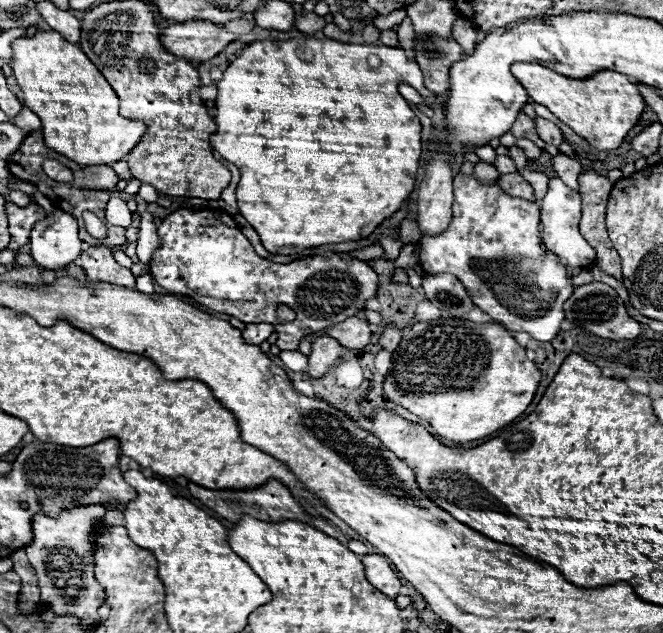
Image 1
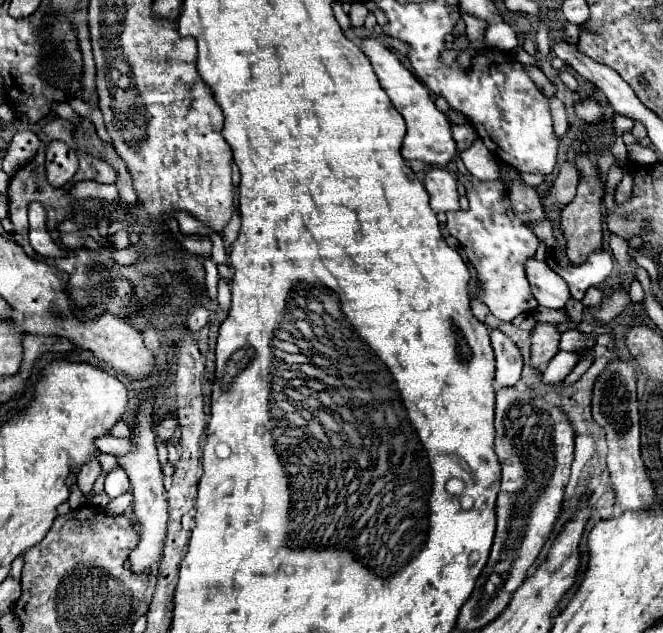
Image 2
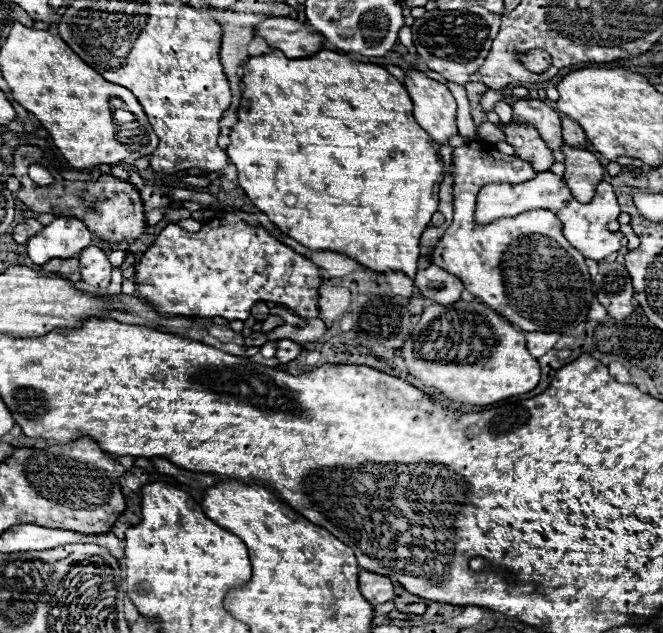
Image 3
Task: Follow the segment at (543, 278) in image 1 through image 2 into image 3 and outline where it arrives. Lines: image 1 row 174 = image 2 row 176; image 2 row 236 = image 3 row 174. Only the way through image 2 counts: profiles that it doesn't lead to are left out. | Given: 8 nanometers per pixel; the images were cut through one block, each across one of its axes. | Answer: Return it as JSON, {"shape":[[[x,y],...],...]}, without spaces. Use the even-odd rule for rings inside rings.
{"shape":[[[472,140],[466,142],[460,148],[454,148],[454,220],[444,232],[442,240],[436,244],[432,252],[432,262],[446,272],[454,274],[460,278],[466,286],[468,292],[472,292],[476,298],[480,298],[484,304],[494,308],[500,316],[508,318],[512,324],[520,326],[524,332],[556,332],[556,334],[566,334],[574,330],[578,324],[586,322],[590,304],[594,298],[584,298],[586,294],[592,292],[590,284],[590,274],[588,266],[584,264],[584,256],[570,246],[570,242],[562,234],[562,222],[558,216],[550,210],[532,210],[526,214],[519,214],[514,218],[500,218],[494,220],[486,226],[480,226],[474,222],[474,206],[476,198],[482,186],[492,184],[492,182],[506,182],[506,184],[524,184],[526,180],[532,180],[536,176],[534,168],[516,158],[516,156],[506,156],[496,150],[496,146]],[[540,238],[552,238],[552,248],[542,248],[538,246]]]}

